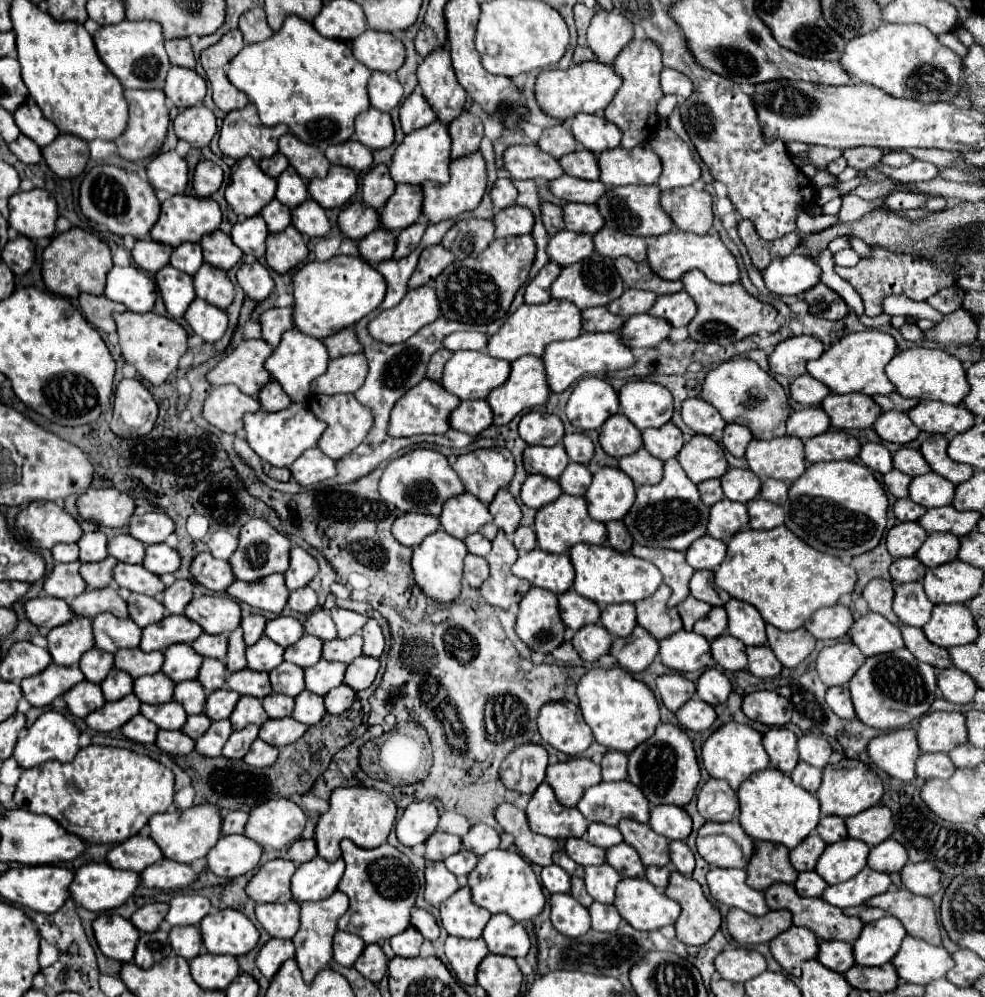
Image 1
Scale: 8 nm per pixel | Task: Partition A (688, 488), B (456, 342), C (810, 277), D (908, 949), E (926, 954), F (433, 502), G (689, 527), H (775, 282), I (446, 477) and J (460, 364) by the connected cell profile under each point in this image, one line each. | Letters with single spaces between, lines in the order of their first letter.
A G
B
C H
D E
F I
J

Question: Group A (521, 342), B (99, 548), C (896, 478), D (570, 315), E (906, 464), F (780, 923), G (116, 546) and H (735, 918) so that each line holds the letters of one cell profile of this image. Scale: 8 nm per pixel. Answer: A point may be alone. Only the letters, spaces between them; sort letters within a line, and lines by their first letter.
A D
B
C
E
F H
G

